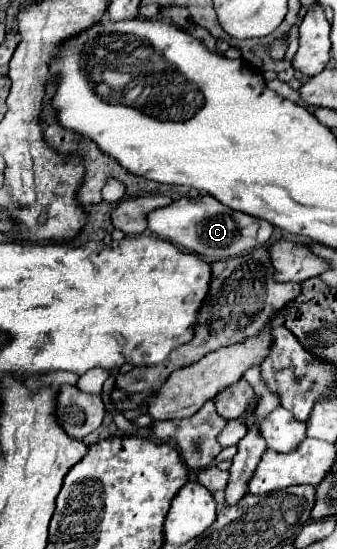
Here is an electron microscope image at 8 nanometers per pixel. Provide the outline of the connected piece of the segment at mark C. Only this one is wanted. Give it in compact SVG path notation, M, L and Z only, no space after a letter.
M202 193L196 199L182 197L170 203L168 207L160 207L152 211L148 217L148 227L160 237L172 241L174 245L188 249L190 253L198 253L212 259L230 259L248 253L252 247L258 245L256 233L260 227L260 219L226 209L226 205L218 203L208 193Z

